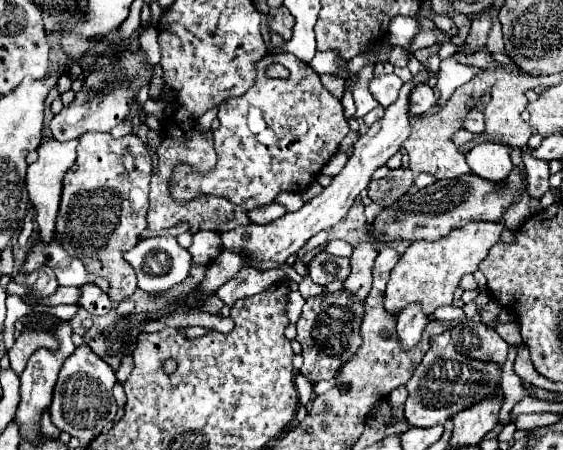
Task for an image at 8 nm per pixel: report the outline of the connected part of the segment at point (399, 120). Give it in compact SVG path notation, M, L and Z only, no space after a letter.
M432 55L427 59L427 63L423 65L423 69L413 75L411 81L407 81L401 91L399 91L399 97L393 105L389 105L385 109L385 115L383 119L379 119L365 135L359 137L359 141L353 145L353 153L347 161L347 165L343 167L343 171L339 175L333 177L331 185L323 189L323 193L319 197L315 197L313 201L305 203L299 211L295 213L287 213L283 215L283 219L277 219L275 223L267 223L267 225L255 225L255 223L249 223L249 225L241 225L241 227L235 227L231 231L225 231L221 233L221 241L223 241L223 247L231 247L231 249L243 249L247 253L253 253L251 257L255 261L259 261L259 265L251 265L251 267L263 267L263 269L273 269L277 265L281 265L289 255L295 255L299 249L303 249L303 245L313 237L317 235L319 231L323 229L331 229L335 223L339 223L349 207L353 205L353 201L359 197L359 193L369 185L371 181L371 175L377 167L385 165L385 161L395 155L399 149L401 149L401 143L411 135L411 123L409 123L409 95L411 91L415 89L415 85L419 83L427 83L429 77L439 77L441 59L438 55Z

